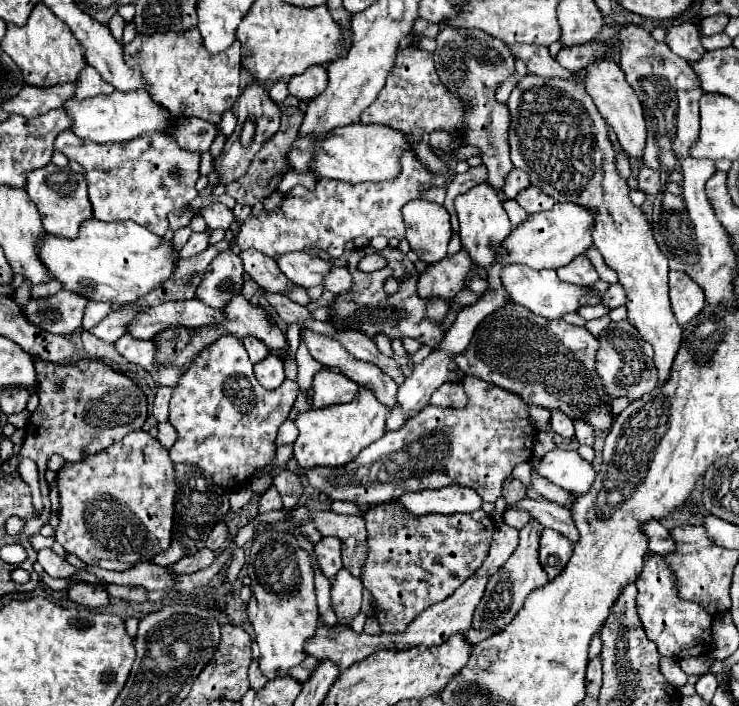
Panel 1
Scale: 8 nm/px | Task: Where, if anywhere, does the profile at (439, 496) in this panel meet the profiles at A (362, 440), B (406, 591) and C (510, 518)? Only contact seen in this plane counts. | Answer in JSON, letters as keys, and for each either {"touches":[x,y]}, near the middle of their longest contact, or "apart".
{"A":"apart","B":{"touches":[433,512]},"C":"apart"}

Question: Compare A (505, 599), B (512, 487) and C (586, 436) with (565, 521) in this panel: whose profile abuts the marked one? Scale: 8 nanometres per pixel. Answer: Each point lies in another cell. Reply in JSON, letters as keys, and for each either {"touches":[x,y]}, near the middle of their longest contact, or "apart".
{"A":{"touches":[537,522]},"B":{"touches":[518,502]},"C":"apart"}

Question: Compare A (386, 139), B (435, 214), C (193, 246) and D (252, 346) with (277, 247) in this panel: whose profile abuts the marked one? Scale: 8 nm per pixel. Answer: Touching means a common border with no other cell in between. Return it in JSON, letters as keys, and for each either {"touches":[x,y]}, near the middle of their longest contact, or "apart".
{"A":{"touches":[371,181]},"B":{"touches":[402,216]},"C":"apart","D":"apart"}

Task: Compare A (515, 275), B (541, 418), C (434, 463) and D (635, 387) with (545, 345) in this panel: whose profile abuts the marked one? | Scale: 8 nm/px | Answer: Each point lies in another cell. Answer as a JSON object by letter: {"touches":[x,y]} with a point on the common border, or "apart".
{"A":{"touches":[535,313]},"B":{"touches":[541,407]},"C":{"touches":[500,387]},"D":{"touches":[598,372]}}

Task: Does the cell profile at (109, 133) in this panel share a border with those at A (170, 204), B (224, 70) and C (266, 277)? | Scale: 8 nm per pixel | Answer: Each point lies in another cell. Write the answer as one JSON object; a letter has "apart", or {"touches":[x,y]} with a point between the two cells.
{"A":{"touches":[116,141]},"B":{"touches":[164,105]},"C":"apart"}

